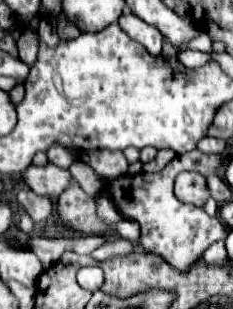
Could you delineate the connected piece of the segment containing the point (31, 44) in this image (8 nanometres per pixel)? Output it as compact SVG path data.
M26 29L16 41L19 59L31 67L38 54L38 35L34 29Z

